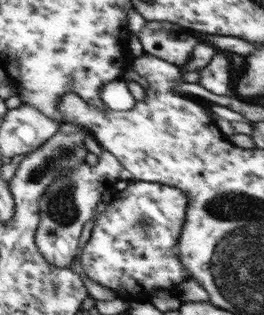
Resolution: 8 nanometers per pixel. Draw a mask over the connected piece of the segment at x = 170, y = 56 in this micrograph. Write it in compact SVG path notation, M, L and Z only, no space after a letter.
M147 21L138 37L144 52L180 67L191 58L195 45L201 42L198 32L168 21Z

